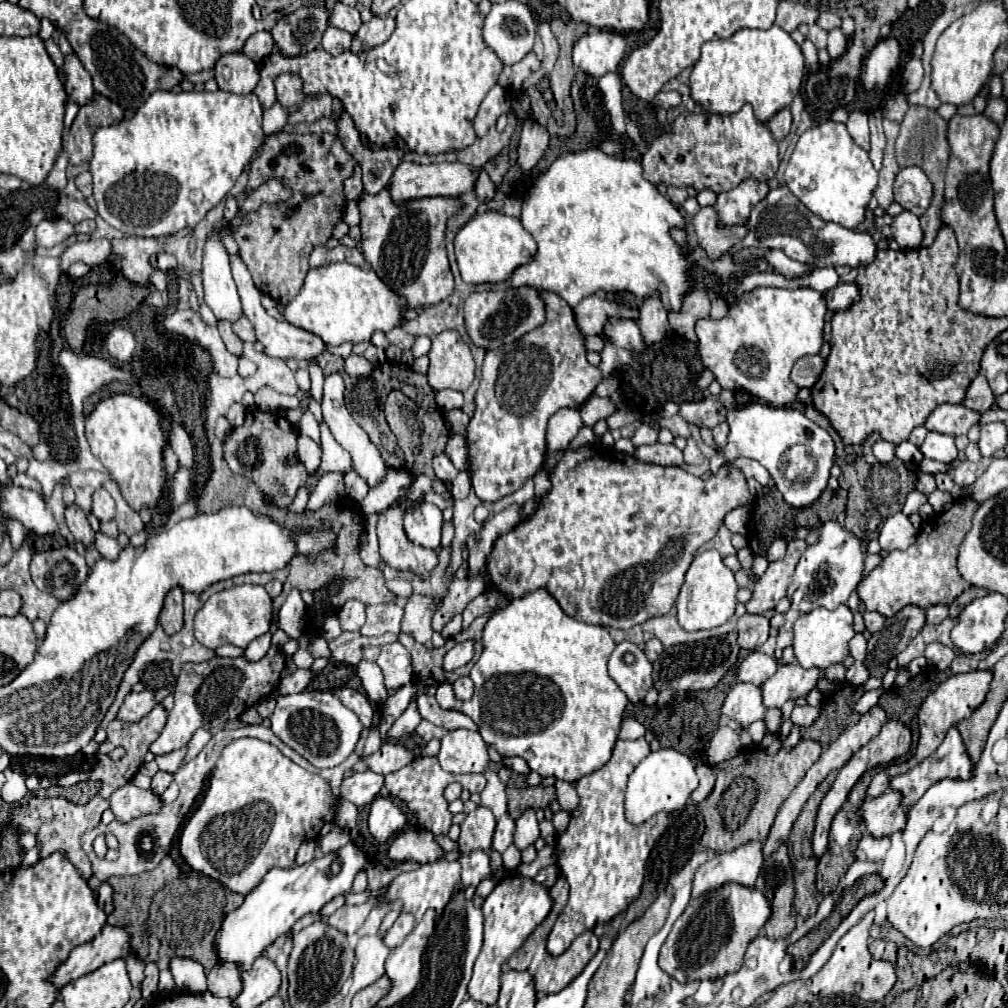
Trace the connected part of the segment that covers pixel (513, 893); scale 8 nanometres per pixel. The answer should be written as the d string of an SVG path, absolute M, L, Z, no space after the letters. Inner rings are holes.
M509 876L503 878L493 892L485 898L483 902L483 916L485 916L485 938L483 938L483 948L475 960L473 966L473 976L469 982L469 996L483 1006L495 1004L499 996L499 974L501 966L509 960L513 952L525 942L525 938L545 920L545 916L551 910L551 898L545 886L533 882L531 878L523 876Z

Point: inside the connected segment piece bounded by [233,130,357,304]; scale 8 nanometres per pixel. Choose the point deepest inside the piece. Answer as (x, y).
(275, 242)

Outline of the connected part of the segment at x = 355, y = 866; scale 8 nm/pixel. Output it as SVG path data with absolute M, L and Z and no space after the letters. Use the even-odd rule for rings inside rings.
M353 844L343 846L335 854L315 858L303 866L295 864L291 868L271 868L263 876L261 884L245 896L243 904L223 918L215 936L219 962L231 962L239 968L239 972L247 972L253 966L253 960L257 960L263 950L285 934L299 918L309 912L319 912L335 896L347 894L355 874L363 868L367 868L365 854Z

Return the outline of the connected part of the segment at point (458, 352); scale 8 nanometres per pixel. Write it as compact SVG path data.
M445 330L437 334L427 356L431 360L427 378L433 390L453 388L463 392L473 384L475 362L459 332Z

